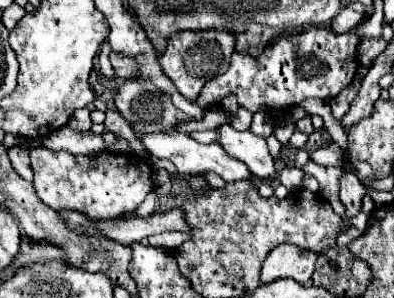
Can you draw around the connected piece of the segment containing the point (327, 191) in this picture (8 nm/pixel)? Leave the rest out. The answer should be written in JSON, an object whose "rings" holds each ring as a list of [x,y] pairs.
{"rings":[[[308,160],[308,164],[302,166],[302,172],[306,176],[314,176],[320,184],[320,196],[322,198],[328,198],[330,206],[340,214],[344,216],[344,206],[342,206],[342,200],[338,196],[338,178],[340,178],[340,170],[342,168],[326,168],[326,166],[320,166],[312,160]]]}

